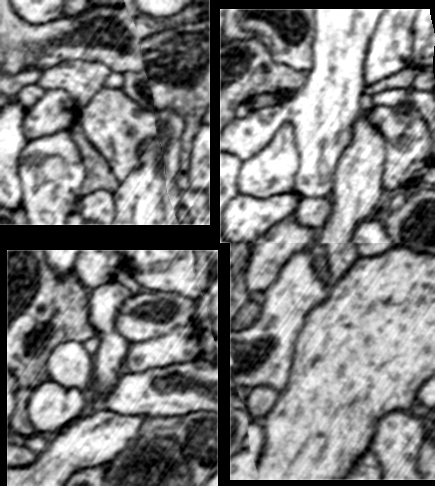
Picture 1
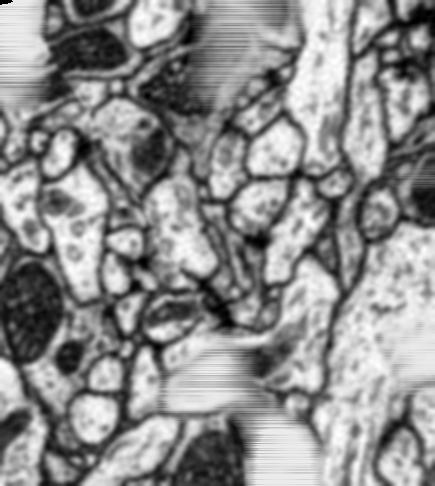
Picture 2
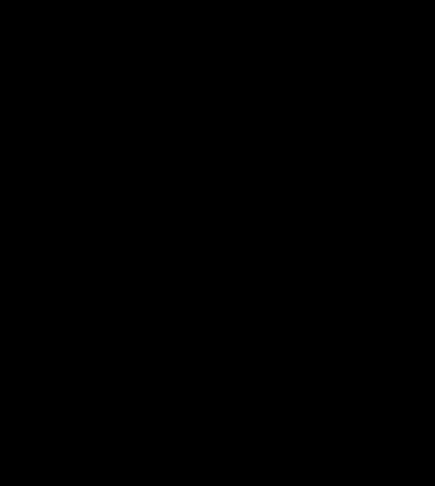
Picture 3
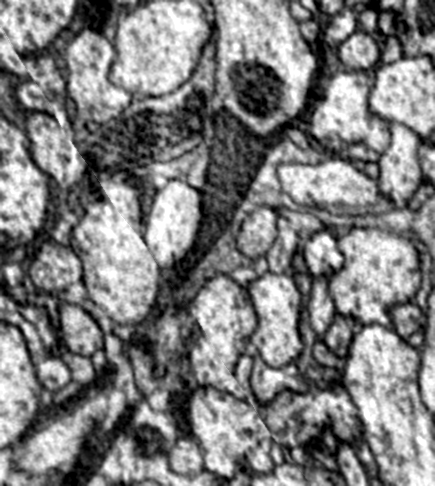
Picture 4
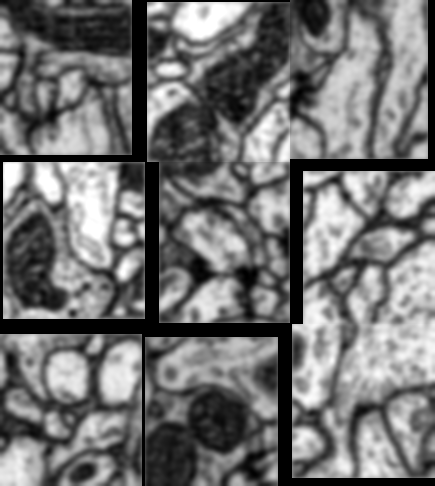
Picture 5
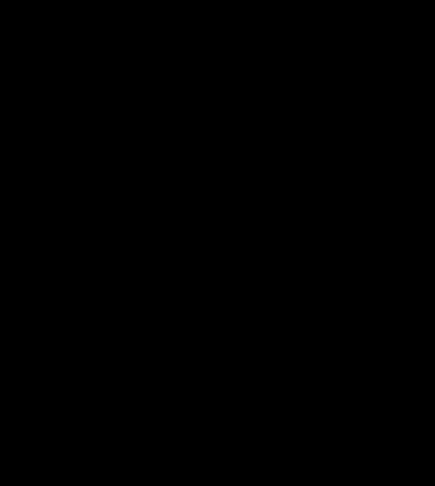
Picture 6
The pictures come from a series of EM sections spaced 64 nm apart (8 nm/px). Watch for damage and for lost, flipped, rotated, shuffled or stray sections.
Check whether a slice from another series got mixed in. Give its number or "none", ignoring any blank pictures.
4

